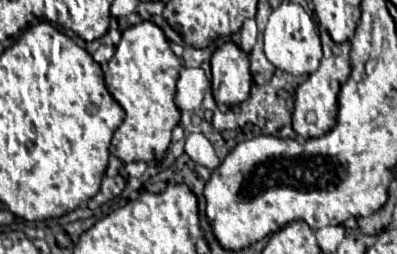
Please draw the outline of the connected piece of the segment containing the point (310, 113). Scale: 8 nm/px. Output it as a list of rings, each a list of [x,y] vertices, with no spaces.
[[[321,29],[321,43],[323,43],[323,59],[319,69],[309,75],[295,93],[295,111],[293,111],[293,129],[303,139],[321,137],[335,125],[337,115],[337,93],[343,81],[349,77],[349,43],[335,43],[325,29]]]

